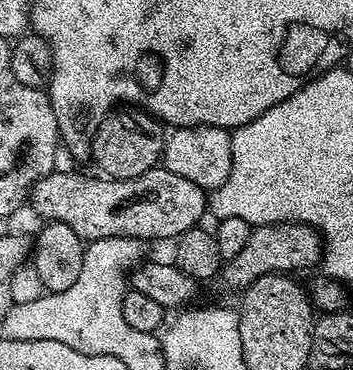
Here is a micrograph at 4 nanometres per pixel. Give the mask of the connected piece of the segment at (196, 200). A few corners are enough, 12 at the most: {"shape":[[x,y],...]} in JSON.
{"shape":[[162,165],[132,179],[56,169],[29,207],[84,241],[174,241],[208,192]]}

